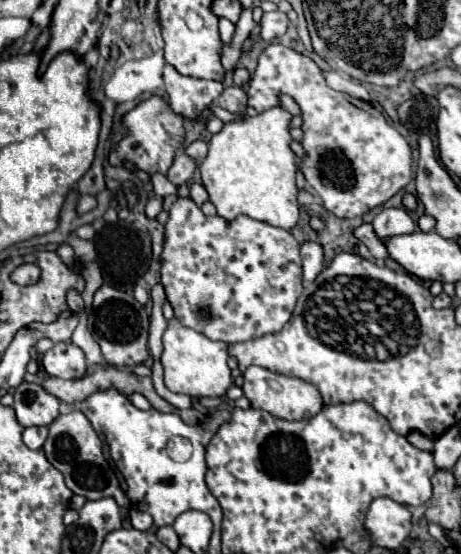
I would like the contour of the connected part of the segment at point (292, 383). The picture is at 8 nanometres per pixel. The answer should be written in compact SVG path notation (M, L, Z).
M249 366L245 370L245 382L243 382L243 394L251 402L253 408L267 410L269 414L283 418L283 420L303 420L303 418L313 418L321 408L323 408L323 398L321 392L315 384L305 382L295 376L285 376L271 372L261 366Z

